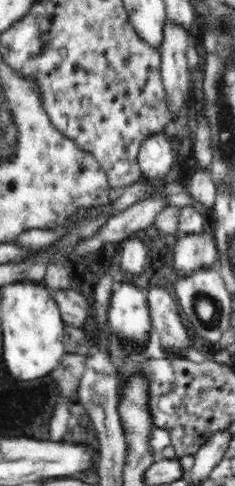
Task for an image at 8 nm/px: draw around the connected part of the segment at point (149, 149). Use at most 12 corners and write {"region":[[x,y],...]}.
{"region":[[163,133],[139,150],[143,180],[166,180],[176,156]]}

